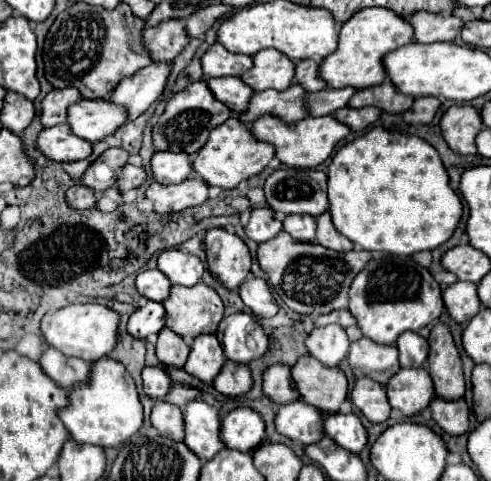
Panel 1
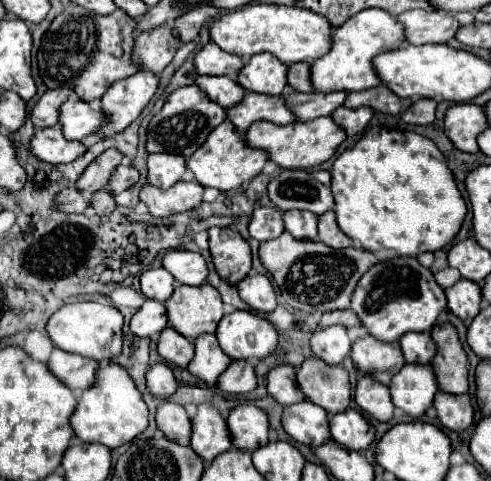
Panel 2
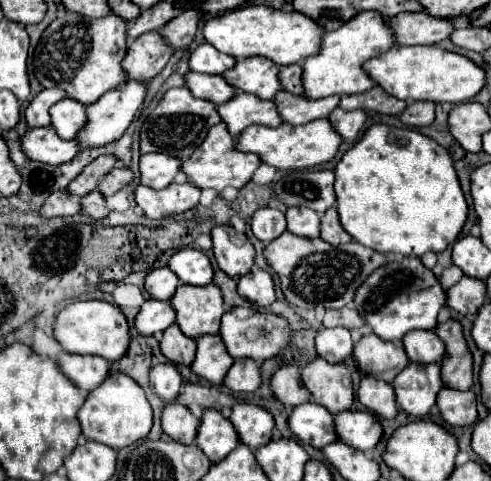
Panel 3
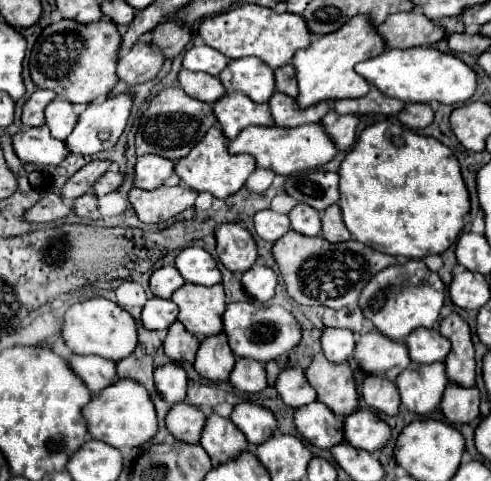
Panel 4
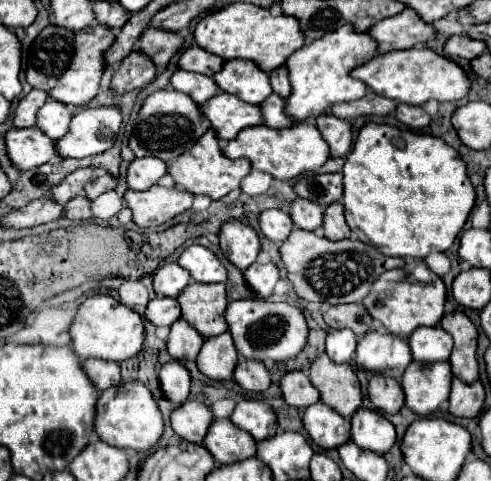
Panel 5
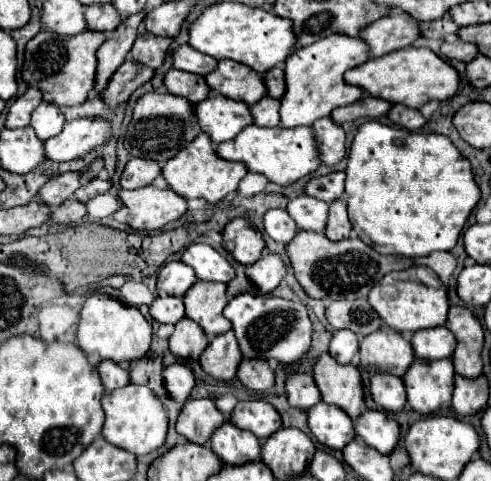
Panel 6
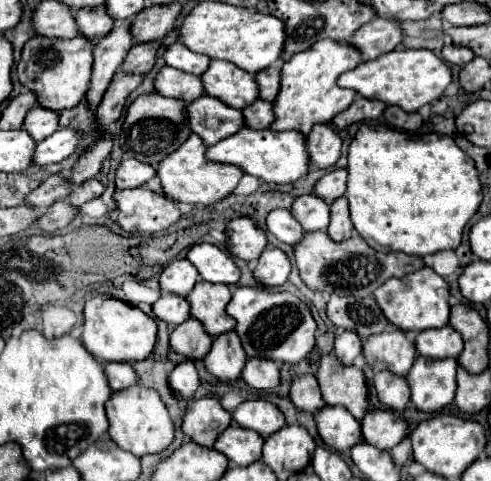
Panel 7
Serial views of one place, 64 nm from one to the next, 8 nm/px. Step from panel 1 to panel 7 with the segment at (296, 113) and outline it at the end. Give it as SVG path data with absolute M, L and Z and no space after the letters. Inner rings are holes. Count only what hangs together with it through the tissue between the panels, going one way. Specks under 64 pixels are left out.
M200 96L186 104L188 126L204 140L204 146L212 146L244 126L244 116L236 108L228 108L224 102L212 96Z

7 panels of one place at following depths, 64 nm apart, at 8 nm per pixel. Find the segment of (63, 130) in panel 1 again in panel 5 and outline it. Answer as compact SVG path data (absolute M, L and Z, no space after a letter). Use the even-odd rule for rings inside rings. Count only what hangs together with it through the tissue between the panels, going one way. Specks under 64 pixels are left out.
M36 126L32 128L12 128L6 132L6 154L14 168L20 172L38 168L56 158L56 150L52 148L54 140L48 140L44 132Z

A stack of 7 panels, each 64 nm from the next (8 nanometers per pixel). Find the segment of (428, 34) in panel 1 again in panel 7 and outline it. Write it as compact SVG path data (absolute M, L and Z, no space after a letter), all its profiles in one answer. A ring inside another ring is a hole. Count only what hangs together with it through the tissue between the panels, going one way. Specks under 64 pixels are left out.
M374 18L356 30L348 44L354 46L364 60L374 60L380 54L392 52L400 42L402 42L402 28L398 22Z

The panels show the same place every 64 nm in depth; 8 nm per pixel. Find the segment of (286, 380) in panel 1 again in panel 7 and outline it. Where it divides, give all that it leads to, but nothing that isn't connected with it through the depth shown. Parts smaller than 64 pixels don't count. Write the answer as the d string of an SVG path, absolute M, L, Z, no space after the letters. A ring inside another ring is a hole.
M306 374L306 376L300 376L292 382L292 388L290 388L290 400L294 402L296 408L304 410L304 412L316 412L320 408L326 406L322 394L320 394L320 388L318 388L318 382L312 374Z

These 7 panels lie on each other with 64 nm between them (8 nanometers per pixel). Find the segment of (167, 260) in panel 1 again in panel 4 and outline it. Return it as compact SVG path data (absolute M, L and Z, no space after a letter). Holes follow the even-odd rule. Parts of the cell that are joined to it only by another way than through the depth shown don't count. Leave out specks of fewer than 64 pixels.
M188 246L176 256L176 268L186 278L186 282L214 286L222 282L220 268L216 260L200 246Z

